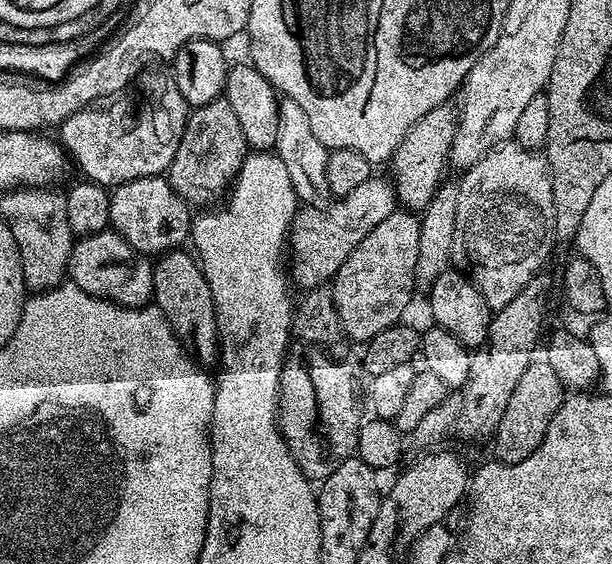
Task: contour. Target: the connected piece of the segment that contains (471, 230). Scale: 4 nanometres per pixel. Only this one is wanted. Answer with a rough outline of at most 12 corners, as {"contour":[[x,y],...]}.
{"contour":[[512,139],[457,185],[451,260],[494,311],[546,266],[551,167]]}

